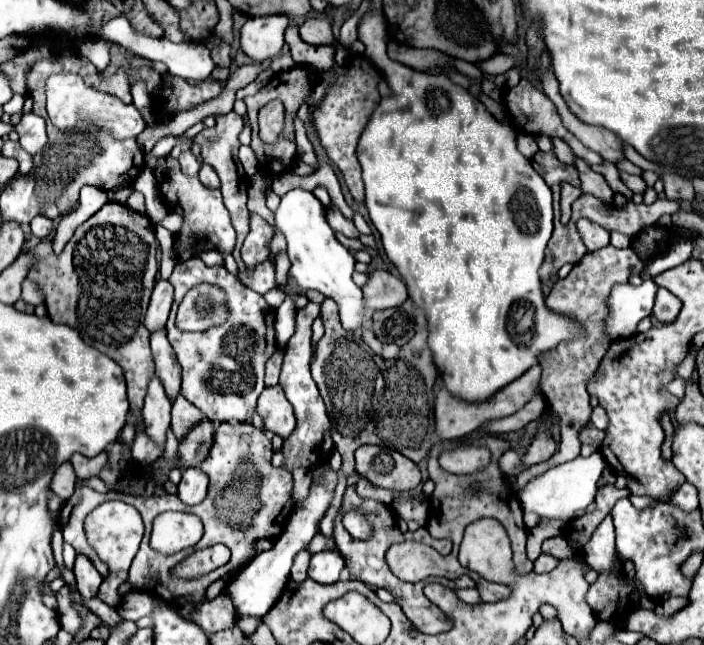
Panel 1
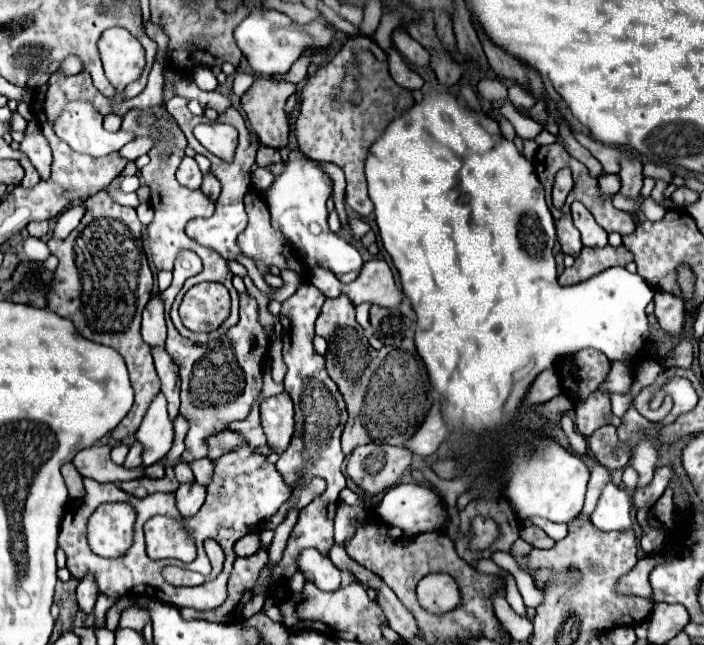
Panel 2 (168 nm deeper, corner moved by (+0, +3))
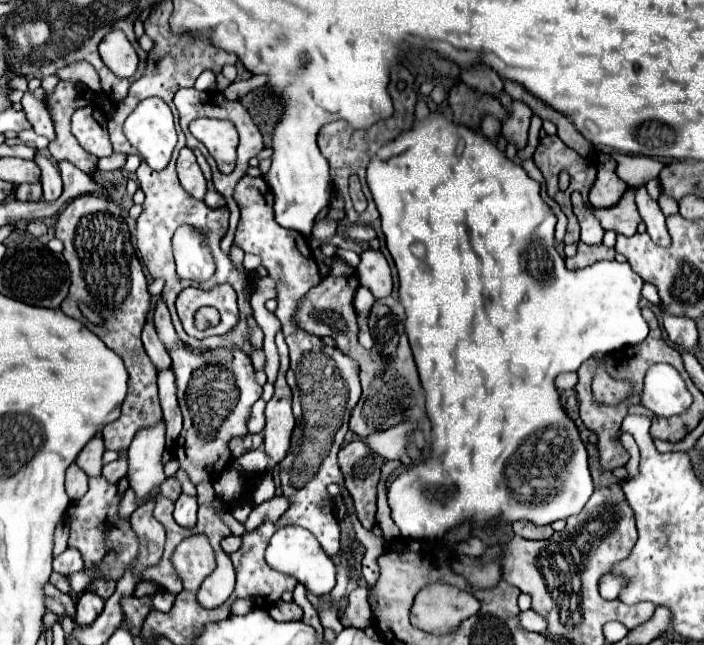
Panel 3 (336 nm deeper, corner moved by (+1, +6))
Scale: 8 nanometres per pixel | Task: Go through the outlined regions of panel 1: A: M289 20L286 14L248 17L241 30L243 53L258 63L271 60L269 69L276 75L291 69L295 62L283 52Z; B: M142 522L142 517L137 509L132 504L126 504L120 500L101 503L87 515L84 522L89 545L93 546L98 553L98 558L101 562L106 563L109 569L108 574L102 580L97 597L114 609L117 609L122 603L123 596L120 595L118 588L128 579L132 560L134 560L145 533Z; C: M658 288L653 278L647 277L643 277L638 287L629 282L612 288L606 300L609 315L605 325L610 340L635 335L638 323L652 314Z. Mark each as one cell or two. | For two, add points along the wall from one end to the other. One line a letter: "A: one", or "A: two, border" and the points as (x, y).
A: one
B: one
C: one

